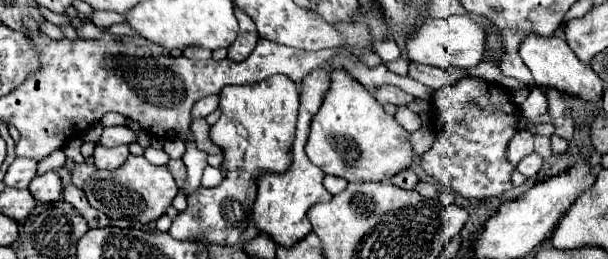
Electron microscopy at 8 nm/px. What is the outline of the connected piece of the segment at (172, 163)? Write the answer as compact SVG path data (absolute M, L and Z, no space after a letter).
M169 160L169 162L167 162L167 168L169 168L169 172L173 174L173 178L175 178L175 182L177 182L179 190L183 192L183 182L185 182L185 178L187 178L183 160Z

